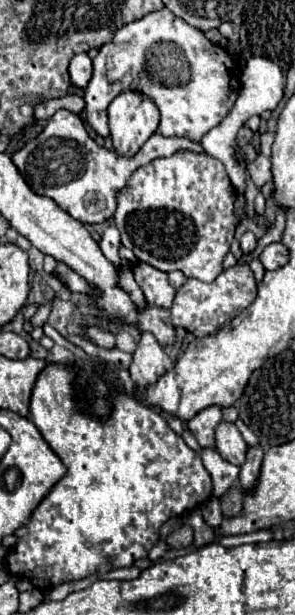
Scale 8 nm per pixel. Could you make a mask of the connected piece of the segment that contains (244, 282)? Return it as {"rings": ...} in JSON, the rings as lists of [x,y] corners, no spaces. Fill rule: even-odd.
{"rings":[[[238,263],[226,271],[222,271],[214,283],[202,283],[198,279],[188,279],[174,297],[170,307],[170,321],[174,327],[184,327],[196,337],[206,337],[218,333],[222,325],[228,325],[234,317],[238,317],[254,299],[256,299],[258,283],[254,279],[248,263]]]}

